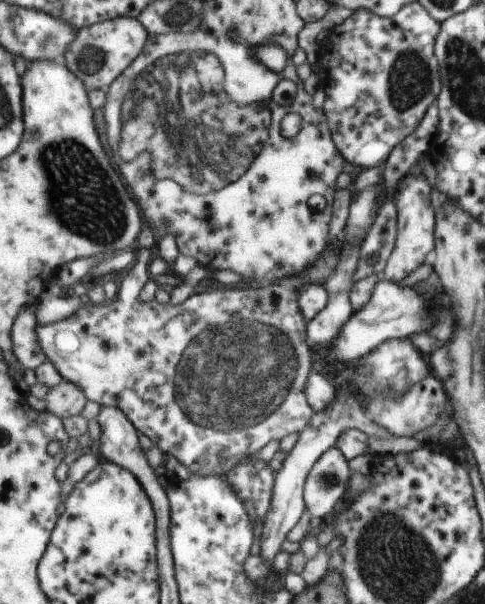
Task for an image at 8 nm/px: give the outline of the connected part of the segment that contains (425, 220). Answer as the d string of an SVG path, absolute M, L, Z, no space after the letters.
M407 175L400 181L396 191L397 237L395 247L383 269L385 281L400 283L407 273L415 271L429 251L433 251L433 207L431 207L431 187L423 179L423 175Z

